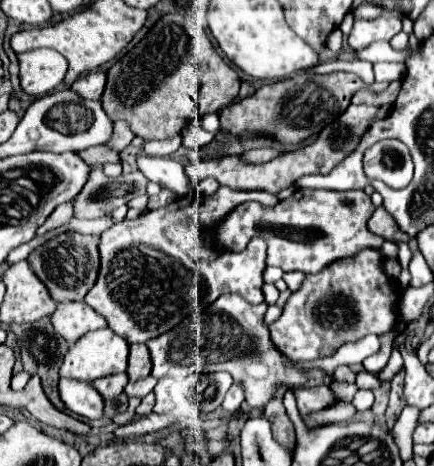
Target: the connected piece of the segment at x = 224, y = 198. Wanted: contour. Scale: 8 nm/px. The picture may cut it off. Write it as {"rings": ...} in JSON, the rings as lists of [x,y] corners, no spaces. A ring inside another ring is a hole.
{"rings":[[[220,186],[218,192],[211,196],[191,189],[183,197],[176,198],[174,196],[170,204],[160,206],[160,208],[150,208],[150,199],[148,199],[148,214],[142,214],[136,220],[120,222],[100,236],[100,260],[102,260],[100,274],[98,274],[94,288],[88,292],[88,296],[84,300],[100,316],[104,316],[108,326],[118,336],[122,336],[128,344],[146,344],[148,340],[162,336],[164,332],[172,330],[178,322],[182,322],[182,318],[188,316],[194,308],[208,306],[218,296],[222,296],[226,292],[240,294],[242,298],[246,298],[252,304],[264,302],[262,286],[264,286],[264,268],[266,268],[266,242],[262,238],[254,238],[242,252],[236,252],[236,254],[226,252],[226,256],[214,258],[210,262],[208,260],[206,262],[194,262],[190,256],[186,256],[186,250],[182,248],[182,240],[184,240],[182,232],[190,220],[195,220],[195,207],[199,207],[200,224],[206,228],[206,232],[210,232],[212,228],[216,228],[220,224],[220,220],[224,220],[224,216],[228,216],[228,212],[232,212],[238,204],[250,202],[250,200],[268,202],[268,206],[278,202],[278,198],[274,194],[268,194],[262,190],[248,190],[246,192],[246,190],[232,190],[228,186]]]}

